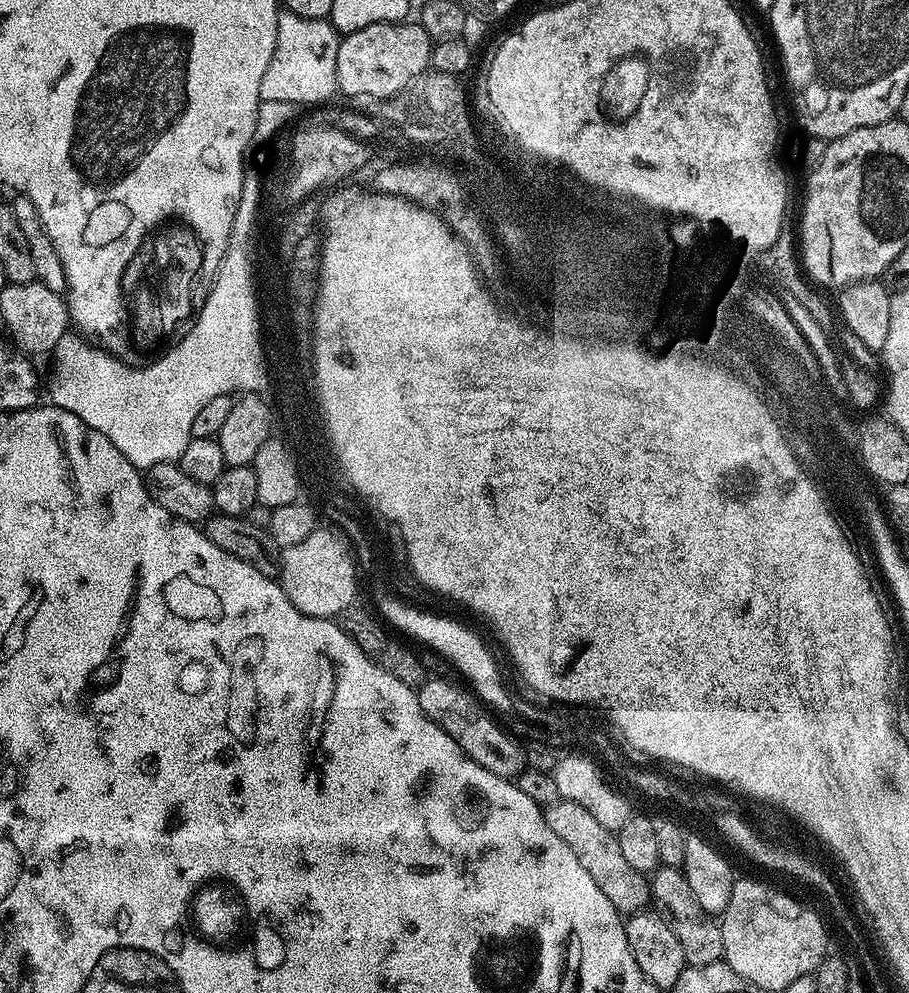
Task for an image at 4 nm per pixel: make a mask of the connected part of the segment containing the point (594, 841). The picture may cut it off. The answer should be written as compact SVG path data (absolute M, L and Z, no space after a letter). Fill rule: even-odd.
M555 800L544 808L544 817L546 826L550 826L550 830L554 830L554 834L558 834L558 838L570 846L570 850L574 850L574 858L582 862L582 870L594 878L594 886L598 886L598 890L610 898L610 906L614 906L616 912L631 914L643 912L649 907L649 877L626 863L626 857L616 841L616 833L606 830L606 826L597 822L583 806L578 806L578 802Z

